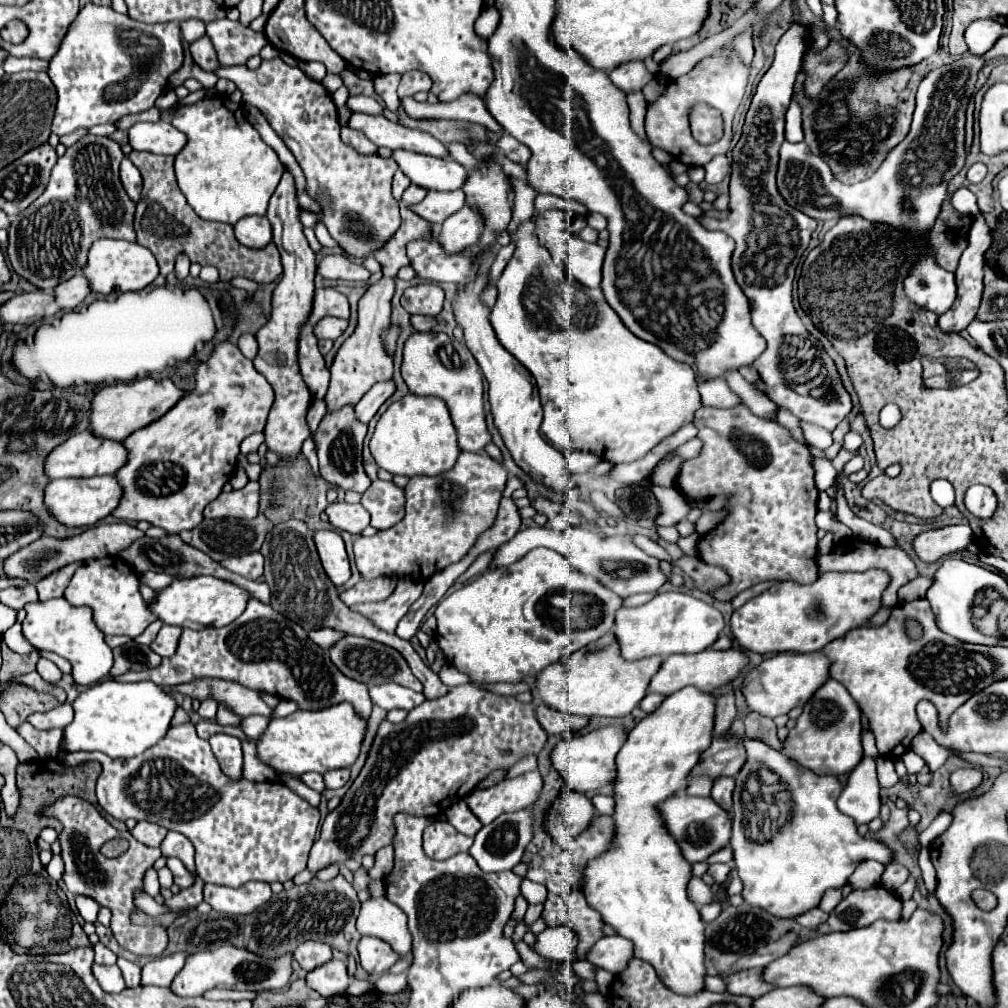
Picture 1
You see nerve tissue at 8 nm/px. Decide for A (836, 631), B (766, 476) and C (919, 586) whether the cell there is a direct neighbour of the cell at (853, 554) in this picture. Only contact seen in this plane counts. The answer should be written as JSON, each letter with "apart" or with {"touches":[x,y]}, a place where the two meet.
{"A":{"touches":[864,571]},"B":{"touches":[817,563]},"C":{"touches":[902,586]}}

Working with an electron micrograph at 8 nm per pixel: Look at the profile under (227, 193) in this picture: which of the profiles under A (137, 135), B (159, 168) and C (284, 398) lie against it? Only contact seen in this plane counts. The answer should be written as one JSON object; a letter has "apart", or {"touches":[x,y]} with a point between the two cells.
{"A":{"touches":[182,132]},"B":{"touches":[188,202]},"C":{"touches":[273,192]}}

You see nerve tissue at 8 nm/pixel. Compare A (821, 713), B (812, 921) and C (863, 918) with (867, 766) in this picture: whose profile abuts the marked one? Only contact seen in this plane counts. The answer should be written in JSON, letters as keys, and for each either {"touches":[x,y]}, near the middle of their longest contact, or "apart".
{"A":{"touches":[856,765]},"B":"apart","C":"apart"}

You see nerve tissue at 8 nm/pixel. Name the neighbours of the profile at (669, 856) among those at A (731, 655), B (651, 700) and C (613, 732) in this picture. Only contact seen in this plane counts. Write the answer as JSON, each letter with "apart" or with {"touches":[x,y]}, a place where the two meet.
{"A":{"touches":[687,686]},"B":{"touches":[658,705]},"C":{"touches":[616,757]}}

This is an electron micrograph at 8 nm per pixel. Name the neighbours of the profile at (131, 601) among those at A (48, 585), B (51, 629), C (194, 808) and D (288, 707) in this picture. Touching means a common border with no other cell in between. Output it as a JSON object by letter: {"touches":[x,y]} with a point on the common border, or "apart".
{"A":{"touches":[71,578]},"B":{"touches":[93,613]},"C":"apart","D":"apart"}

